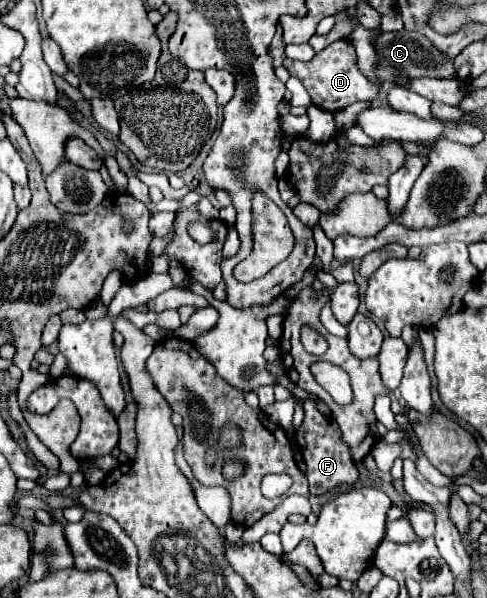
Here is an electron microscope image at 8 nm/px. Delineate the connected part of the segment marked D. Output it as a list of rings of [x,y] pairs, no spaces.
[[[339,39],[331,45],[327,45],[323,51],[315,53],[311,61],[293,61],[285,59],[283,67],[291,73],[291,77],[301,79],[303,87],[313,99],[313,105],[323,107],[331,113],[355,103],[355,101],[373,101],[381,89],[381,83],[369,81],[355,65],[355,47],[347,39]]]

